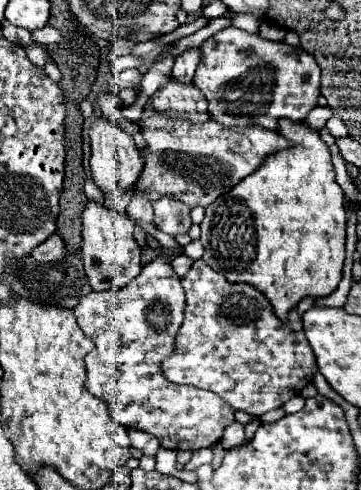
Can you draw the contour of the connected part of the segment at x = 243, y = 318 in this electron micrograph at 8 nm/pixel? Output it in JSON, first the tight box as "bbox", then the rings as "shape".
{"bbox":[164,259,318,417],"shape":[[[202,259],[194,261],[186,277],[182,279],[182,287],[186,291],[186,309],[184,323],[178,333],[176,351],[172,357],[164,359],[164,375],[172,383],[194,385],[198,389],[206,389],[222,397],[230,407],[246,411],[250,415],[260,417],[262,413],[282,407],[294,395],[298,395],[308,383],[314,381],[314,373],[318,371],[316,357],[308,345],[304,335],[302,321],[296,309],[290,309],[288,321],[276,317],[266,295],[248,283],[230,283],[222,273],[216,273]]]}

